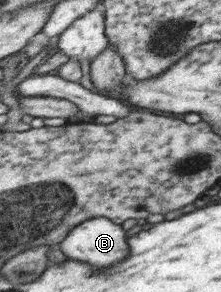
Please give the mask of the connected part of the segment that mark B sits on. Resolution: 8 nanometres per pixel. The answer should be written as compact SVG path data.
M107 217L85 221L63 243L63 251L79 261L89 261L97 269L109 269L131 255L123 225L113 223Z

